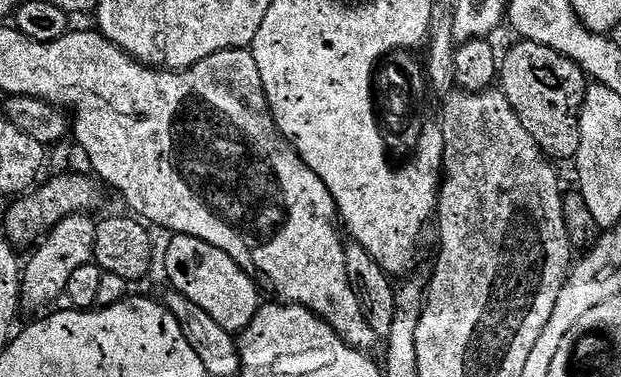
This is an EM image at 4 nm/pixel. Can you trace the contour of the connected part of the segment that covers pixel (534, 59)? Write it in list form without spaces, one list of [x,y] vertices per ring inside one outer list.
[[[534,40],[516,41],[517,45],[510,50],[509,53],[504,53],[503,59],[499,64],[499,88],[500,91],[505,93],[505,97],[511,102],[511,106],[519,114],[519,118],[525,122],[525,127],[529,129],[529,133],[537,139],[537,144],[540,146],[541,151],[548,154],[550,157],[558,158],[557,156],[569,156],[569,158],[576,157],[577,147],[581,141],[581,107],[585,101],[585,93],[587,91],[587,77],[585,71],[576,64],[573,60],[569,60],[566,56],[560,56],[553,48],[543,46]]]

